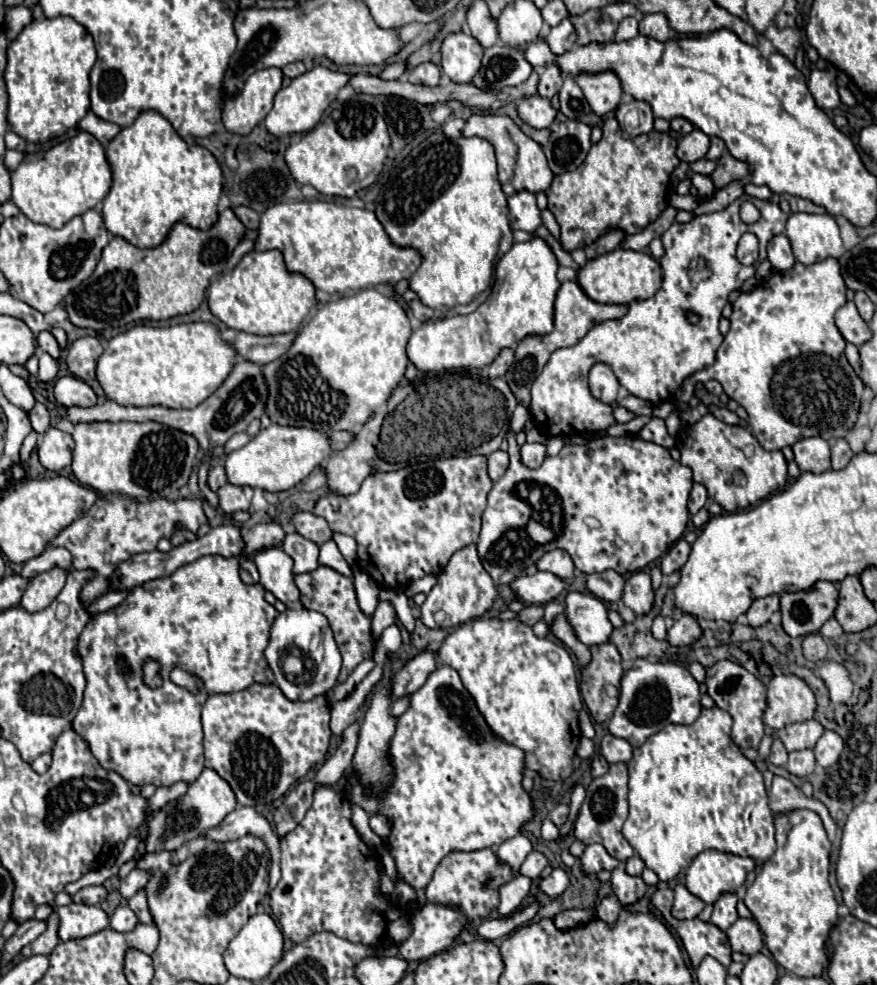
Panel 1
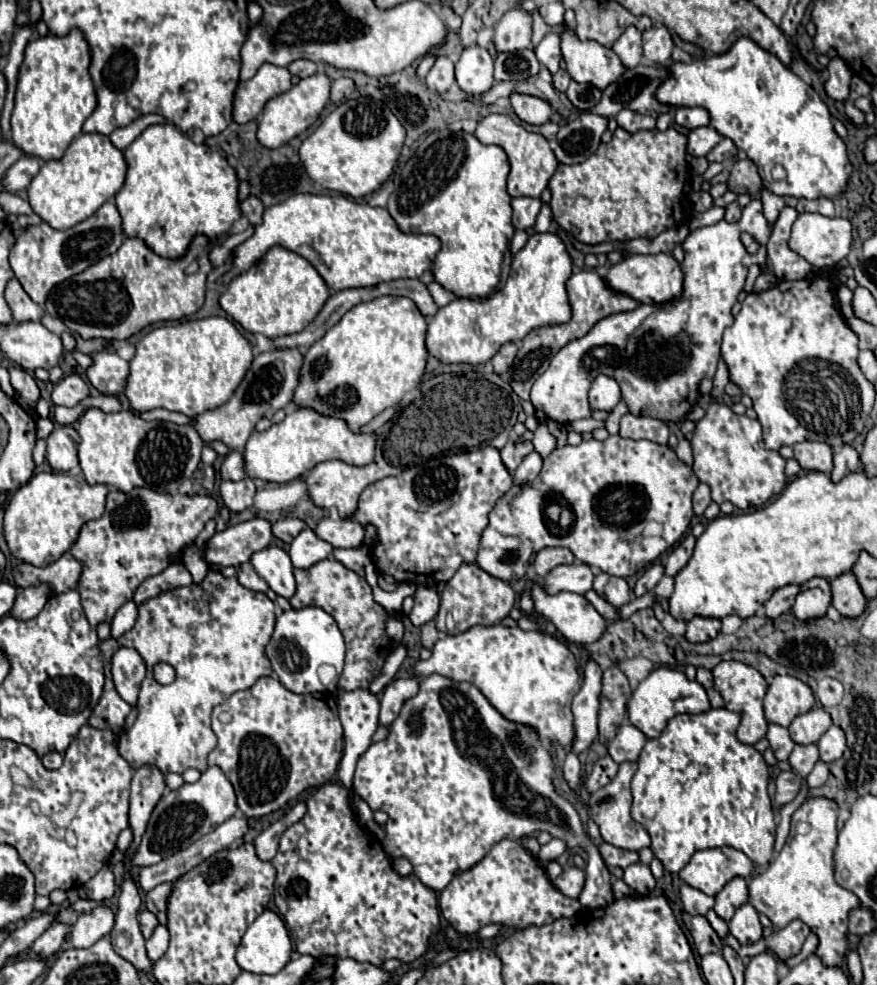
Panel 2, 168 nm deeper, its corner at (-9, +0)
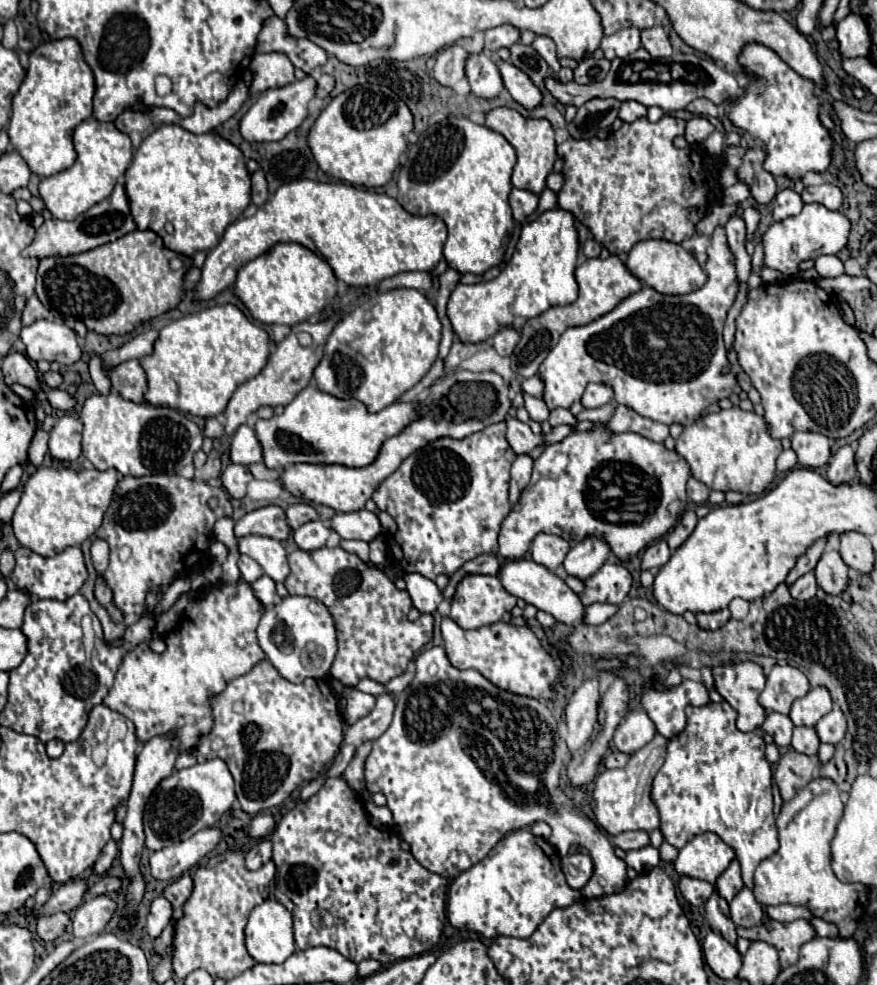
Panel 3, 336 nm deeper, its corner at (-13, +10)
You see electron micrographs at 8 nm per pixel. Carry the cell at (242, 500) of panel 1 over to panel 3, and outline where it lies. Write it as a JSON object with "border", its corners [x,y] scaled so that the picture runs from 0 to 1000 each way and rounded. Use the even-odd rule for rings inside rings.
{"border":[[[266,470],[259,472],[259,476],[252,482],[254,494],[268,507],[277,507],[279,505],[279,496],[282,496],[282,490],[286,486],[288,486],[288,482],[279,472],[266,472]]]}

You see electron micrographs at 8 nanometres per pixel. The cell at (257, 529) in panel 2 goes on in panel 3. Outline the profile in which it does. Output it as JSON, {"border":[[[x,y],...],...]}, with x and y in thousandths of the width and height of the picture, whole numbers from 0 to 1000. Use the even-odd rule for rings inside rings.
{"border":[[[304,513],[298,517],[291,517],[275,525],[268,531],[268,543],[279,545],[279,543],[302,543],[316,549],[325,549],[332,541],[332,535],[327,533],[325,519],[316,513]]]}

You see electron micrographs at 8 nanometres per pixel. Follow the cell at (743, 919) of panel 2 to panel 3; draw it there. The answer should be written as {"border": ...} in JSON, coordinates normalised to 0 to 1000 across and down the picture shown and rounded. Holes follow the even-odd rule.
{"border":[[[847,901],[836,911],[831,921],[834,921],[834,933],[840,941],[861,941],[868,937],[868,931],[870,931],[868,919],[863,917],[863,913],[852,901]]]}

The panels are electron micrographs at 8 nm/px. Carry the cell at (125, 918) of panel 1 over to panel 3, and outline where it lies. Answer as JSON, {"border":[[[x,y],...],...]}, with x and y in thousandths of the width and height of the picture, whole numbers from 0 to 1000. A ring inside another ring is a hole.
{"border":[[[179,911],[172,917],[170,929],[168,929],[168,947],[172,953],[179,953],[184,945],[195,937],[197,931],[197,921],[188,911]]]}

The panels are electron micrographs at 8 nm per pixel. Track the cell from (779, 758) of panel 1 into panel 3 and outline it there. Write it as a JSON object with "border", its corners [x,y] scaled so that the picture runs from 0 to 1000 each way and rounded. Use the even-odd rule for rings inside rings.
{"border":[[[877,724],[868,736],[872,744],[877,744],[884,750],[886,758],[900,758],[902,756],[902,744],[904,744],[904,734],[897,726],[891,724]]]}

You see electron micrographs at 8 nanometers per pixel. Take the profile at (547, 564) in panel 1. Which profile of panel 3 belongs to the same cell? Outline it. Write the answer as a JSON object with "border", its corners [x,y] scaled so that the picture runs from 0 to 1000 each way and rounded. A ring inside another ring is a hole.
{"border":[[[612,541],[612,545],[605,551],[608,570],[624,576],[628,582],[633,582],[633,578],[640,574],[649,557],[651,557],[649,549],[635,543],[626,543],[626,541]]]}

